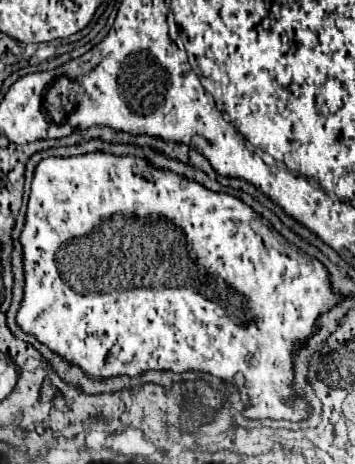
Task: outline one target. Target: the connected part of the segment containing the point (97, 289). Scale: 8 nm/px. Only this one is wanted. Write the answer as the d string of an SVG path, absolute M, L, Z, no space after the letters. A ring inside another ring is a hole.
M96 151L96 153L88 153L88 155L80 155L80 157L66 157L66 159L62 159L62 157L48 157L48 159L44 159L44 161L36 167L36 173L34 173L32 193L30 193L30 201L28 201L28 213L26 213L26 225L24 225L24 231L22 231L22 235L20 235L20 243L22 243L22 247L24 247L26 285L24 285L22 307L20 307L18 317L16 317L16 319L18 319L18 325L20 325L24 331L36 335L38 341L44 343L44 345L48 345L52 351L60 353L62 357L66 357L66 359L72 361L72 363L78 363L78 365L84 369L86 375L90 375L90 377L94 377L94 379L110 377L110 375L130 375L130 377L138 377L138 375L140 375L142 371L146 371L146 369L172 369L172 371L178 371L178 373L180 373L180 371L190 371L190 369L192 369L192 371L208 371L208 373L214 373L214 375L222 377L224 381L230 381L230 379L234 379L236 371L242 371L244 377L246 377L246 383L240 387L240 393L242 393L242 397L246 397L246 399L250 401L250 407L244 411L247 418L288 419L288 421L300 421L300 419L308 417L306 401L300 399L300 397L294 397L294 395L292 395L292 343L294 343L296 339L306 339L306 337L312 333L312 327L314 327L318 315L324 313L326 309L330 309L330 307L336 303L338 295L334 295L334 293L330 291L330 277L328 277L326 269L322 267L322 263L320 263L318 259L308 257L308 255L300 253L296 247L284 243L284 239L282 239L280 235L276 235L276 233L268 227L268 223L266 223L262 217L258 217L250 207L246 207L240 199L230 197L230 195L224 195L224 193L212 193L212 191L204 189L202 185L192 183L192 181L186 181L186 179L182 179L182 177L178 177L178 175L174 175L174 173L158 171L158 169L154 169L154 167L148 167L140 157L116 157L116 155L108 155L108 153L100 153L100 151ZM208 275L212 275L216 281L220 281L220 283L224 283L224 285L216 285L216 287L220 287L220 289L212 289L212 287L208 287ZM208 295L210 295L210 297L214 297L214 295L224 297L224 295L226 295L226 297L228 297L226 301L230 303L230 307L232 307L232 311L234 311L234 317L240 319L242 323L234 321L230 307L224 307L224 303L220 303L220 301L216 301L216 299L208 299ZM242 297L248 299L248 303L264 303L264 307L252 307L252 311L256 311L256 319L272 319L272 335L268 335L268 331L252 331L252 321L244 321L244 315L240 313L240 303L244 303Z

